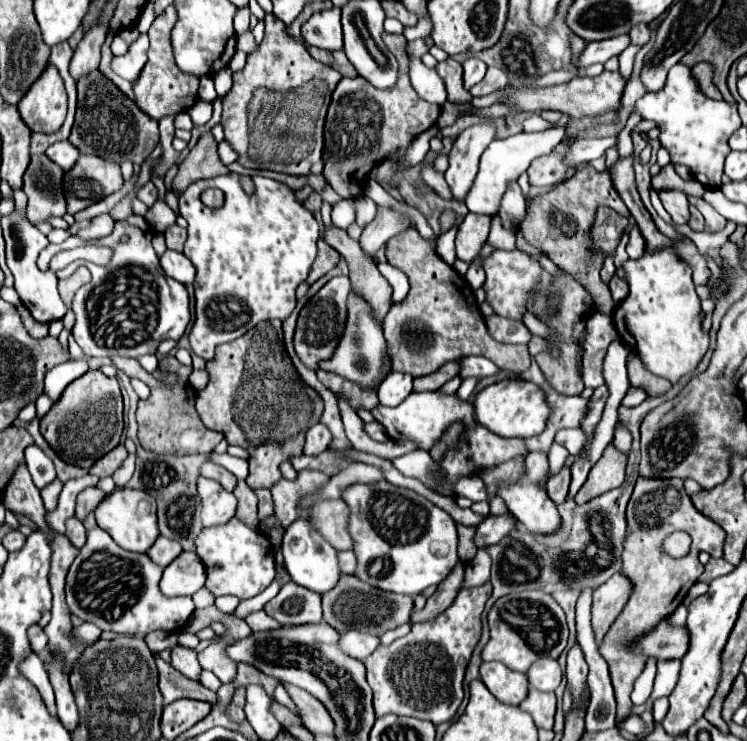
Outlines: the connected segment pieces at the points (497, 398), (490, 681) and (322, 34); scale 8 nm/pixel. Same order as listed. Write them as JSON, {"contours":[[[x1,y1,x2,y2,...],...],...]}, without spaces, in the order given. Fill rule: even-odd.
{"contours":[[[522,378,502,380,502,382,496,382,492,386,486,386,476,396,474,412,476,412,476,420,480,424,484,424,494,434,506,436,506,438,536,436,546,428,546,422,550,418,550,408,548,408,544,390,532,382,522,380]],[[484,662,480,666,480,678,486,688,504,704,518,706,528,694,528,678,522,672,514,672,500,662]],[[341,8,316,12,302,26,302,36,308,46,316,46,316,48,324,48,324,50,343,48]]]}

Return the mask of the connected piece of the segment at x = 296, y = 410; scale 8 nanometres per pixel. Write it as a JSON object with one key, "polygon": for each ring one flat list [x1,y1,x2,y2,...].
{"polygon":[[268,320,238,340,220,344,216,356,206,362,210,382,196,394,196,410,206,428,220,430,228,444,242,446,250,454,250,488,272,488,282,474,280,464,302,454,308,428,320,422,324,402,320,394,302,382,286,348,280,320]]}

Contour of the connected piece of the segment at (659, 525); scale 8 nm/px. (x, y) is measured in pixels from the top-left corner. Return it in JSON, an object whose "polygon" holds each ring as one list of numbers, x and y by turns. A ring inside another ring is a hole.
{"polygon":[[638,476,634,494,628,502,626,520,628,520,628,536,624,540,624,552,622,552,622,574,632,582,634,590,624,610,610,626,608,634,600,644,600,654,610,666,610,676,618,702,618,720,616,720,618,724,624,722,628,716,632,716,634,704,630,700,630,692,634,688,636,678,642,674,646,666,646,654,636,652,638,642,644,636,648,636,662,620,674,614,674,610,682,604,692,584,704,572,704,566,698,560,700,550,706,550,710,556,720,558,726,540,726,532,712,518,696,510,680,478,662,480,662,478],[678,530,690,534,692,546,686,556,672,558,664,552,662,544,668,534]]}

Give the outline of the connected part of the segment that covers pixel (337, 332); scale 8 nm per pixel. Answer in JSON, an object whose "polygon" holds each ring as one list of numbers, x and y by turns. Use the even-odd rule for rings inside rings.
{"polygon":[[336,276,332,278,316,296,310,298,310,302,302,308,300,316,298,316,298,326,296,326,296,334,294,334,294,348,296,354,300,356,300,360,310,366,312,370,316,370,320,360,328,360,328,356,332,356,332,352,336,350,336,344,340,342,340,336,344,334,346,328,346,320,348,320,348,294,352,290,350,278,348,276]]}

